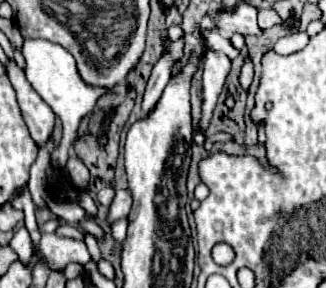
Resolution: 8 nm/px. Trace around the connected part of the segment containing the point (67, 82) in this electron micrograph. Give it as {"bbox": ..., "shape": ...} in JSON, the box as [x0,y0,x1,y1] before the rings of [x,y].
{"bbox":[22,39,133,169],"shape":[[[26,39],[24,45],[22,45],[22,55],[26,59],[26,79],[28,79],[28,83],[50,105],[50,109],[62,121],[62,139],[59,146],[51,154],[51,163],[63,169],[70,156],[70,148],[74,135],[76,135],[76,129],[80,127],[80,121],[86,115],[92,113],[96,101],[106,93],[116,93],[123,99],[126,97],[128,90],[133,89],[133,85],[123,81],[117,84],[116,87],[112,87],[112,89],[106,89],[106,87],[92,87],[92,85],[84,83],[78,69],[76,69],[76,59],[70,55],[70,51],[66,51],[62,45],[52,43],[52,41]]]}

